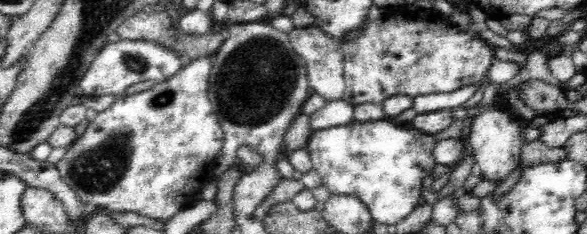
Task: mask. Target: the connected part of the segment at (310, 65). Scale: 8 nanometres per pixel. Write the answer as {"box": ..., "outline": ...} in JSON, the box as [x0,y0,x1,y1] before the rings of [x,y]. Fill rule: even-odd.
{"box":[288,26,346,102],"outline":[[[315,26],[295,28],[288,34],[296,54],[301,55],[307,63],[308,82],[311,92],[319,93],[325,102],[333,102],[344,98],[346,81],[344,80],[342,42],[334,41],[323,30]]]}

